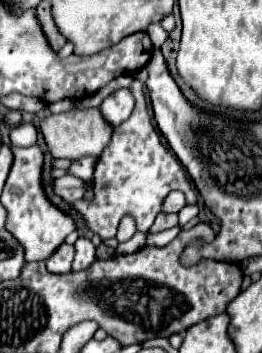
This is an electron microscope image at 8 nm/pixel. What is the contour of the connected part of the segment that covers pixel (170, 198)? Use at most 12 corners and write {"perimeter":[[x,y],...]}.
{"perimeter":[[179,190],[167,194],[165,212],[179,212],[185,196]]}

